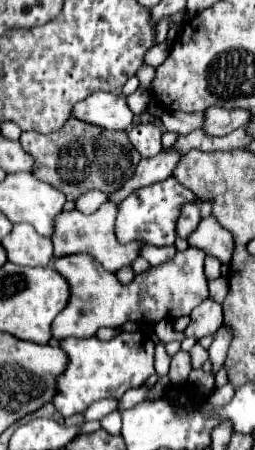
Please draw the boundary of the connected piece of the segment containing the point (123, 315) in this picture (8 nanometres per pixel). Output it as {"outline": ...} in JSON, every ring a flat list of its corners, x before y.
{"outline":[[188,247,184,251,176,251,176,255,158,265,150,267,142,275,134,275,132,283,122,285,114,273,106,271,92,255,78,253,66,255,54,261,54,267,68,279,70,283,70,303,68,307,54,319,52,333,56,339,66,337,92,337,100,327,122,327,126,321,154,325,162,319,178,319,188,315,198,303,208,297,206,275,204,275,204,251,196,247]]}

